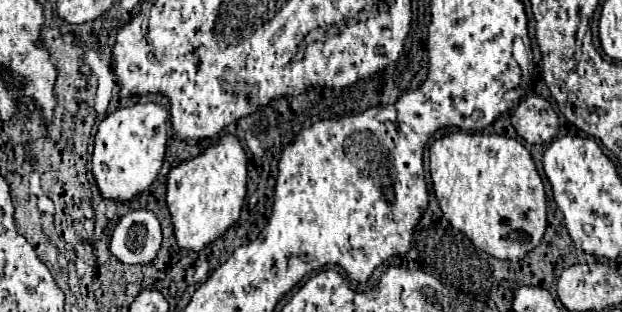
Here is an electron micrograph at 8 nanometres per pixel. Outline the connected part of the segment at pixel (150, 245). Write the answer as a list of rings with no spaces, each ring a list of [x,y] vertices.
[[[148,209],[126,213],[116,225],[110,241],[110,253],[128,265],[150,263],[160,251],[162,231],[156,215]]]

